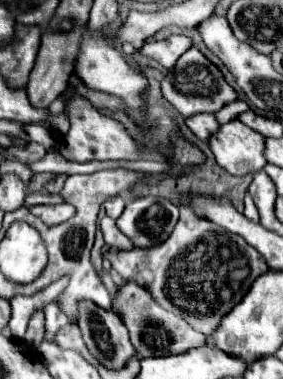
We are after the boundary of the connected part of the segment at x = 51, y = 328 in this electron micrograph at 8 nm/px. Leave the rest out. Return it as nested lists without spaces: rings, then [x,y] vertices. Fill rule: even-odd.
[[[48,303],[44,307],[44,317],[46,317],[46,341],[54,341],[56,333],[68,323],[66,315],[62,315],[62,311],[58,311],[58,307],[54,307],[54,303]]]

